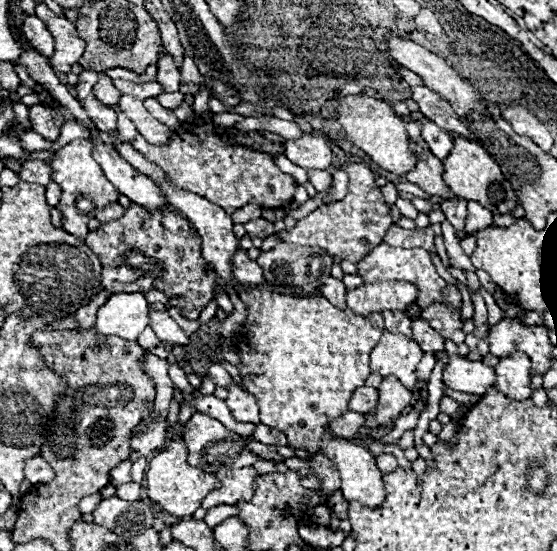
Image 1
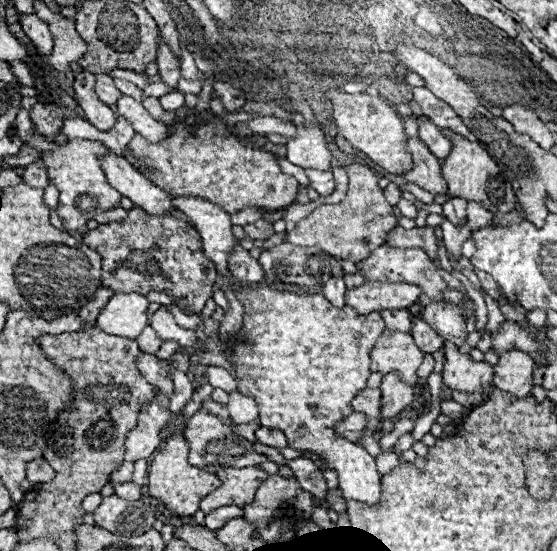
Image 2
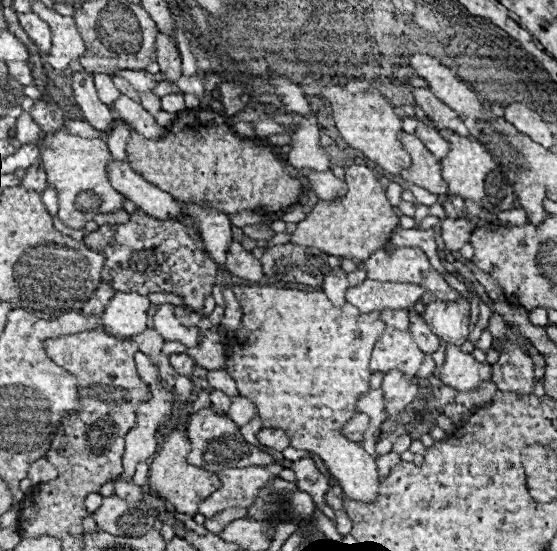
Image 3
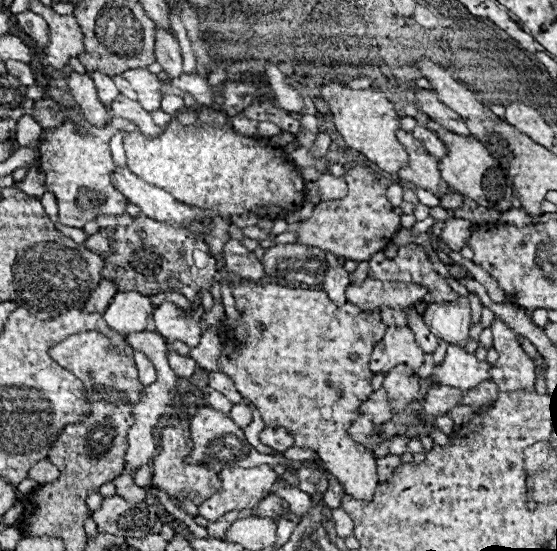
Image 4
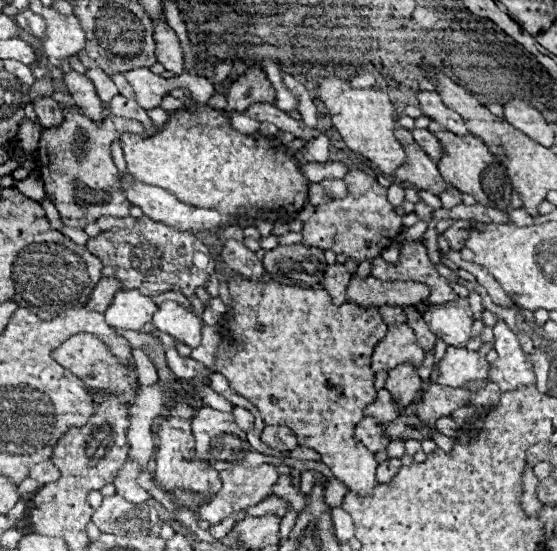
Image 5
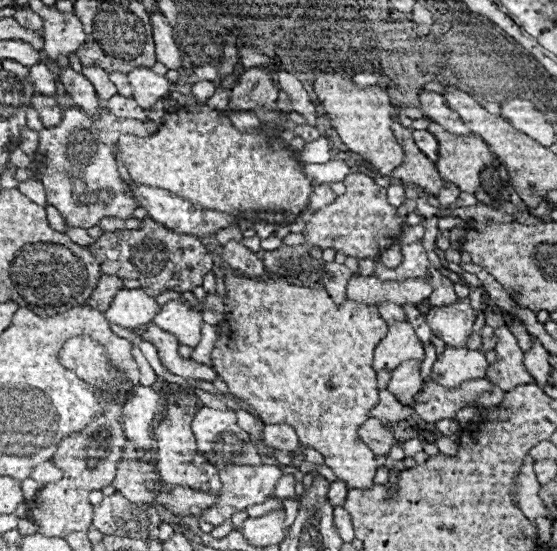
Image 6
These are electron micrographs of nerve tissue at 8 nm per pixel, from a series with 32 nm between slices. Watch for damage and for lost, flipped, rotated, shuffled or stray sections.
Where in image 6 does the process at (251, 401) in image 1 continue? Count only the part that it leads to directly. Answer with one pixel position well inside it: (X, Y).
(245, 420)

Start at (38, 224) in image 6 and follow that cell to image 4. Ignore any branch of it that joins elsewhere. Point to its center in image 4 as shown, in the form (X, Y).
(22, 251)

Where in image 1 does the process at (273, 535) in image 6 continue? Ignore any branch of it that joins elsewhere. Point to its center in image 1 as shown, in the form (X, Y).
(232, 537)

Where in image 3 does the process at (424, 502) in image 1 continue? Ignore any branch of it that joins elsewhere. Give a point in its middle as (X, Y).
(467, 510)

